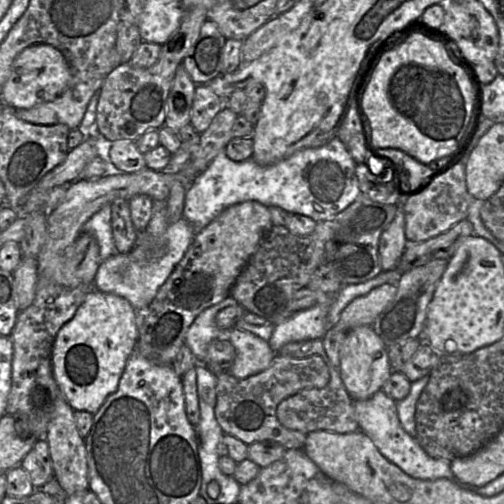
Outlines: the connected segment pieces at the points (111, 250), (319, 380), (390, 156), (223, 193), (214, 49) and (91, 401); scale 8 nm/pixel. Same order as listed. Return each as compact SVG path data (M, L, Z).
M107 204L94 214L82 228L82 233L90 234L97 240L102 261L119 253L113 239L111 220L112 207L111 204Z
M276 354L267 369L244 379L222 372L216 385L216 420L224 434L234 436L248 446L277 443L286 449L303 449L307 435L281 425L276 415L277 406L302 390L323 388L329 378L329 370L320 356L297 359Z
M375 149L375 157L382 160L389 160L394 166L399 179L401 192L408 195L419 193L421 188L436 173L435 165L425 165L415 158L398 149Z
M338 137L317 148L298 150L266 166L259 165L251 158L235 162L227 156L225 150L221 150L187 188L183 217L197 232L226 208L252 200L267 207L278 206L291 214L308 216L317 223L332 220L361 195L355 174L356 165Z
M207 19L201 26L196 43L182 61L196 86L207 84L221 75L225 43L226 38L217 24Z
M93 287L73 318L61 327L52 348L54 379L74 411L86 411L95 415L106 399L116 392L126 363L135 350L138 337L137 311L131 303L119 295L104 293Z

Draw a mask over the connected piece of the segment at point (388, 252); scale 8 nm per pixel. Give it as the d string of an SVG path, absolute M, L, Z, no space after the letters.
M401 205L398 207L394 220L380 236L379 256L382 271L395 269L406 246L408 246L408 240L405 235L405 215Z

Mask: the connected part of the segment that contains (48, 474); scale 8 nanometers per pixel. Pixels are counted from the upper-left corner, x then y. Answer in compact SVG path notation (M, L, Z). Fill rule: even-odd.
M38 439L20 466L28 473L35 490L44 487L54 478L48 442L45 439Z

